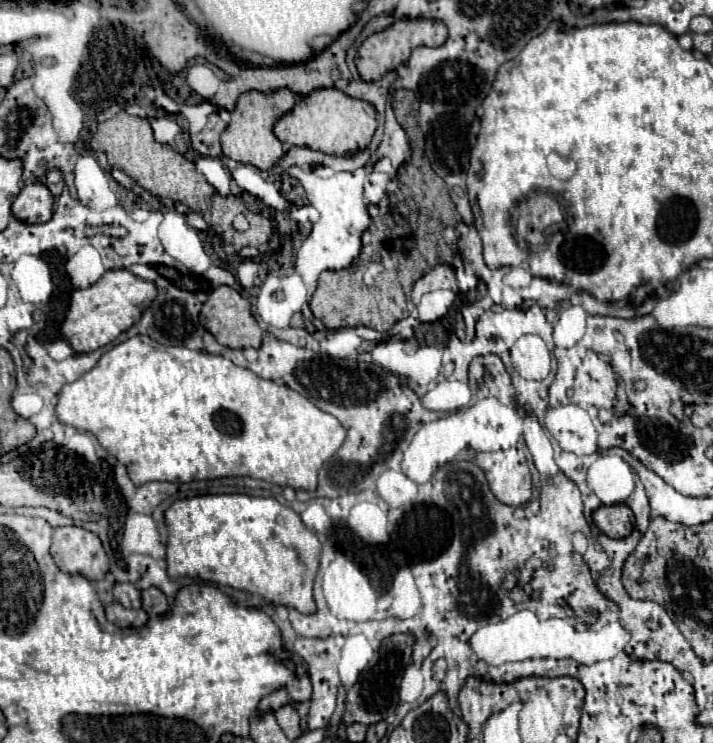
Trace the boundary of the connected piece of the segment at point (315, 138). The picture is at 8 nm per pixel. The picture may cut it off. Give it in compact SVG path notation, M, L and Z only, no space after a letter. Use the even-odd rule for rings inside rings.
M326 88L304 96L292 112L284 114L276 122L274 134L280 142L288 142L290 146L304 146L324 154L346 156L364 150L370 144L376 126L376 108L372 104L350 98L340 90Z

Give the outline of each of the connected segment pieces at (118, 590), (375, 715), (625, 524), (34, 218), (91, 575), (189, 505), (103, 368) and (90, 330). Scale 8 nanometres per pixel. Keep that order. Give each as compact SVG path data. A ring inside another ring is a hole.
M116 584L114 586L114 600L120 602L126 608L140 608L140 590L136 590L132 584Z
M394 634L382 642L378 656L372 660L372 664L368 664L364 674L360 674L358 682L348 690L346 712L344 712L346 724L358 722L370 726L384 720L388 714L392 714L398 708L398 688L400 688L406 662L410 660L412 654L412 644L414 644L414 636L410 634Z
M626 504L600 506L592 512L592 520L608 538L626 538L634 528L632 510Z
M26 184L16 202L12 204L12 214L24 224L38 224L48 220L52 214L52 194L44 184Z
M56 528L50 552L62 572L80 574L88 580L102 580L108 572L108 558L104 554L100 538L84 528Z
M246 494L194 496L176 500L164 512L164 522L166 530L170 524L166 542L166 570L172 580L180 576L200 578L218 586L242 588L250 594L266 598L272 604L282 604L304 614L316 612L312 584L318 572L322 544L316 534L302 524L300 516L290 506L284 506L274 498L254 498Z
M134 336L118 346L114 346L112 350L108 350L98 364L86 372L84 376L80 376L76 382L66 384L60 392L60 402L56 406L56 418L66 424L66 426L74 426L80 430L88 430L96 436L98 444L112 454L120 464L126 466L130 480L136 486L142 486L146 482L194 482L194 480L214 480L214 478L226 478L226 476L250 476L250 478L260 478L266 480L270 484L278 484L278 486L290 486L294 490L308 490L314 492L316 484L318 484L318 470L320 466L336 454L336 450L342 446L342 442L346 440L346 430L344 426L328 412L322 412L320 408L316 408L308 398L304 398L302 394L294 392L288 386L280 386L272 380L264 380L256 374L252 374L246 368L240 368L236 364L232 364L228 358L224 356L214 356L208 352L198 352L198 350L188 350L188 348L180 348L180 346L162 346L158 342L154 342L148 336Z
M108 270L90 288L72 292L70 308L62 322L62 336L64 340L68 340L74 352L92 352L100 346L110 344L118 334L136 324L154 298L156 286L152 282L140 280L128 270Z

